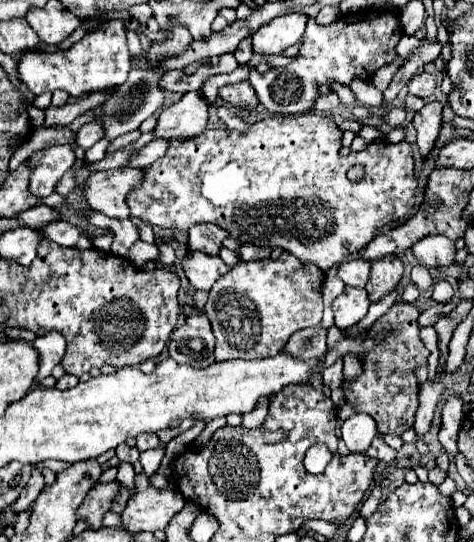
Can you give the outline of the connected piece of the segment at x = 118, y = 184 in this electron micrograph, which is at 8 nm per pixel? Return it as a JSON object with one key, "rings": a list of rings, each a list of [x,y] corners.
{"rings":[[[116,168],[92,172],[82,186],[84,202],[98,212],[104,212],[108,218],[128,218],[128,206],[124,198],[128,192],[140,184],[138,168]]]}

